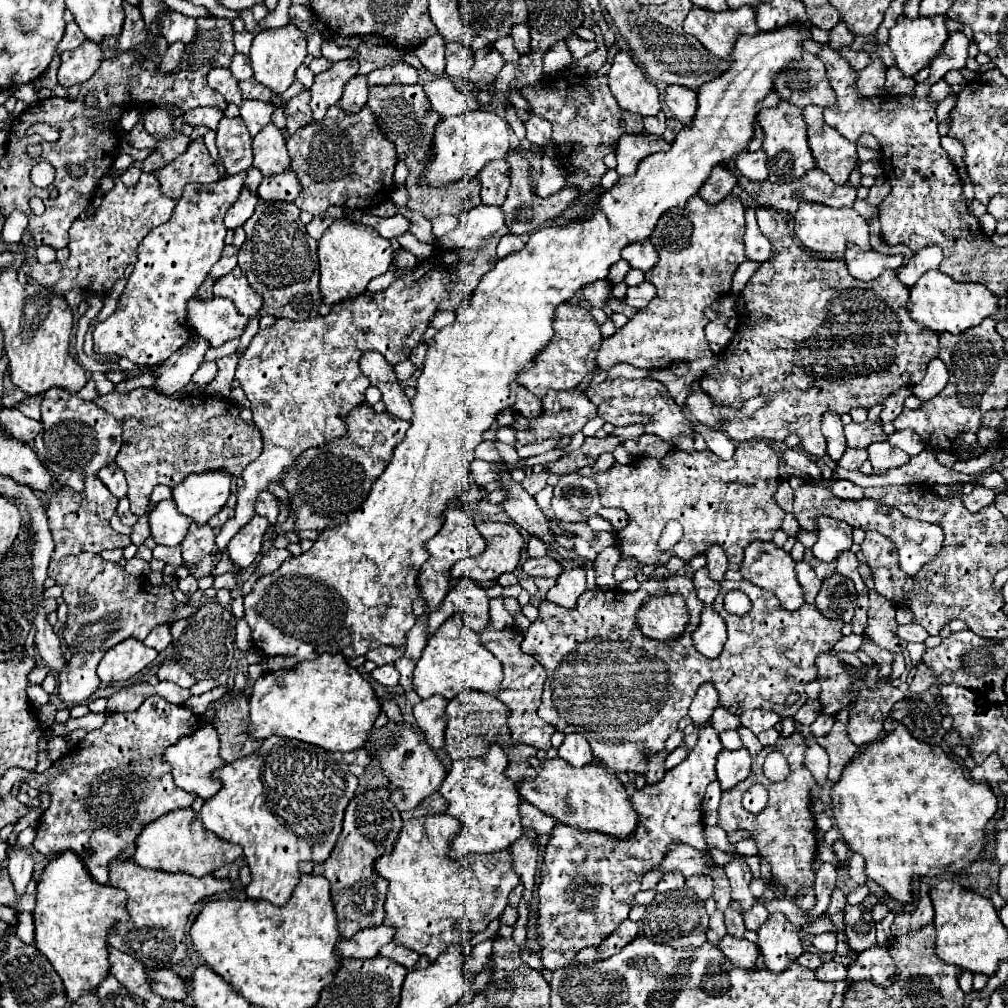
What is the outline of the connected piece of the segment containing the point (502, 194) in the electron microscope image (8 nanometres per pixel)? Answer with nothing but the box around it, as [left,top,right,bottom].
[481,160,509,205]

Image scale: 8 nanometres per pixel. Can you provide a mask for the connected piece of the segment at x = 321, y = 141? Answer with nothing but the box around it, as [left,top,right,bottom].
[287,105,395,215]

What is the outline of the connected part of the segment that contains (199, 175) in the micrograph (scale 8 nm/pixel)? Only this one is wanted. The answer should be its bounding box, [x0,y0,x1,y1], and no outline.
[153,139,219,199]

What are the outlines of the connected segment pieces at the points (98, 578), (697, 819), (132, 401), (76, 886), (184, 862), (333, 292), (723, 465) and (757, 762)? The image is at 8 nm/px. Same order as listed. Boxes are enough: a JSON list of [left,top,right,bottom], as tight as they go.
[[49,553,177,705],[537,723,723,971],[93,387,263,515],[35,851,127,1001],[133,808,243,877],[318,217,393,305],[595,441,785,583],[719,731,817,903]]

